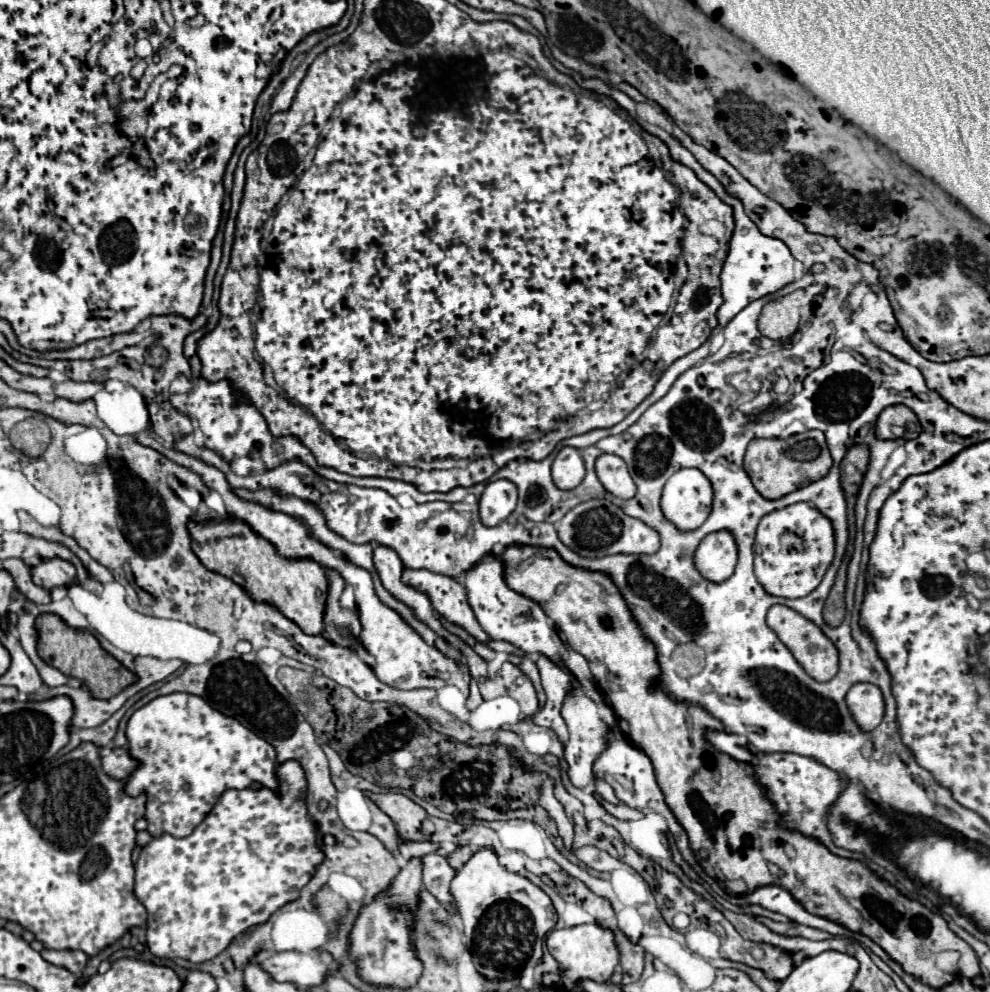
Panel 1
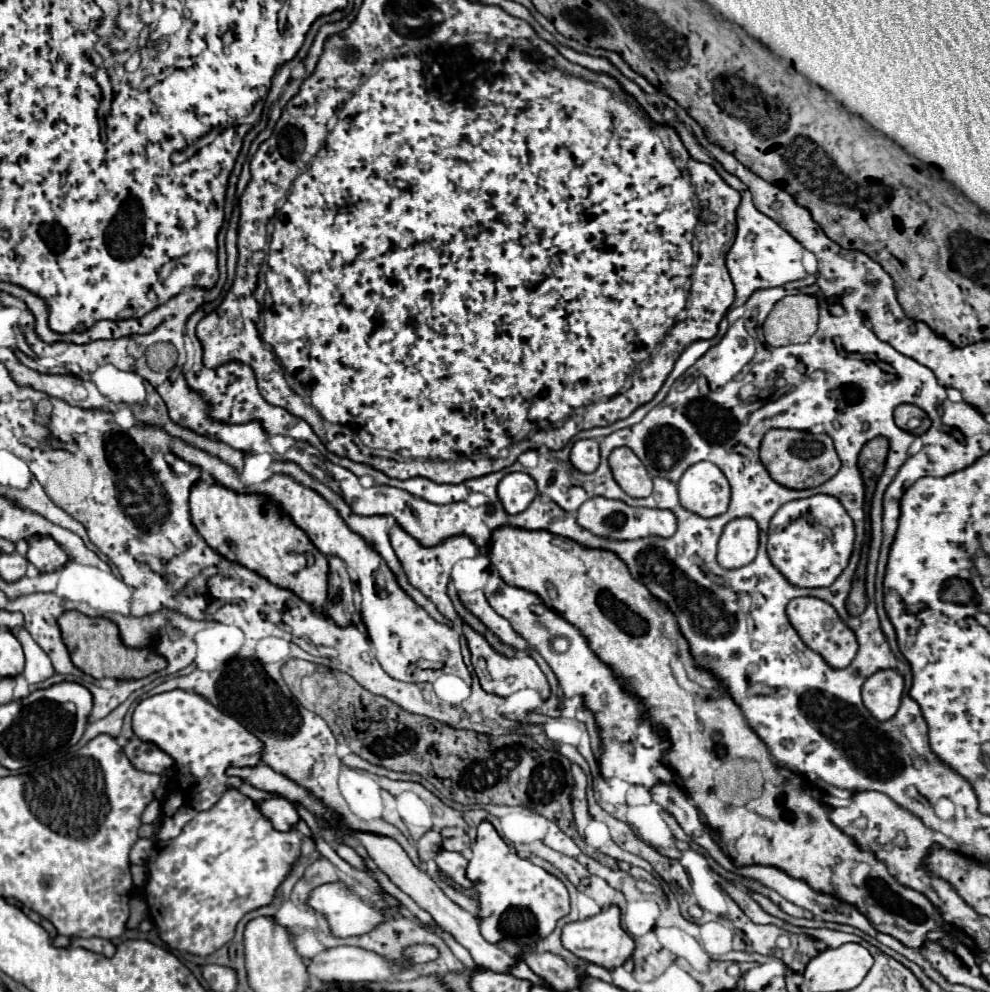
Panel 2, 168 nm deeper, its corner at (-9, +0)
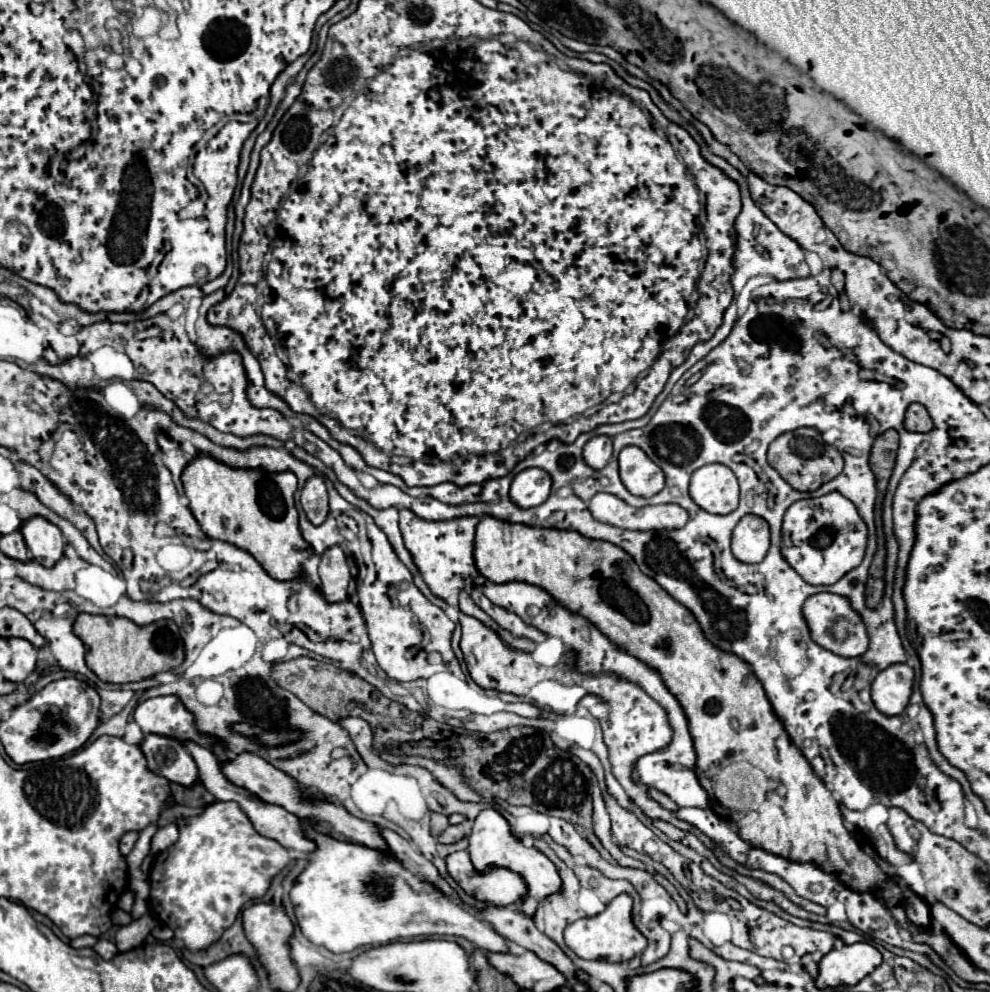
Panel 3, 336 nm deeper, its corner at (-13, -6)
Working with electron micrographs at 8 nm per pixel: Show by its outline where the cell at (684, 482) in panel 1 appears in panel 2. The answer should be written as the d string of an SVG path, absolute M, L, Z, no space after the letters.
M699 461L679 479L679 499L685 509L701 517L717 517L729 507L729 481L715 463Z

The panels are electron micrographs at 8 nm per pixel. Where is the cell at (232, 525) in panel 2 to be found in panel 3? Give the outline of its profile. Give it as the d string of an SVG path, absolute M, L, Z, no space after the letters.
M199 455L183 471L183 487L189 509L211 539L227 541L255 557L255 561L277 581L303 575L313 547L303 539L299 513L293 503L297 477L293 473L267 473L261 469L231 469L211 457Z

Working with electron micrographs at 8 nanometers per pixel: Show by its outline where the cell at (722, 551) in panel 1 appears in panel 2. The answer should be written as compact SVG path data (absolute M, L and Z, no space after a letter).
M749 517L733 519L725 525L719 539L717 561L725 569L737 569L751 563L759 547L759 529L757 523Z

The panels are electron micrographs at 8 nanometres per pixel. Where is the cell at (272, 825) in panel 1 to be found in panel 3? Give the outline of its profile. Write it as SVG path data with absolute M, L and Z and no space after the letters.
M217 801L209 805L203 815L179 819L177 825L181 831L179 841L169 849L157 853L153 861L153 869L149 873L149 905L155 915L173 929L175 939L183 941L189 951L205 951L215 941L219 941L221 935L235 923L247 901L259 899L269 891L271 881L285 865L289 865L291 857L283 845L257 833L249 817L235 801Z

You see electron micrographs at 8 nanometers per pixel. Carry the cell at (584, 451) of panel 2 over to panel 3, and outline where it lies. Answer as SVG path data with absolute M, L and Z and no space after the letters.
M593 437L583 447L585 465L589 465L591 469L603 469L609 463L611 453L613 453L611 437Z

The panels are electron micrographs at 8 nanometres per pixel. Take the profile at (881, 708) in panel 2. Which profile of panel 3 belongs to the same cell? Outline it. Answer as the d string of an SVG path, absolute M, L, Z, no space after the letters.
M905 663L883 669L871 683L871 699L879 713L901 715L909 703L913 687L913 669Z

